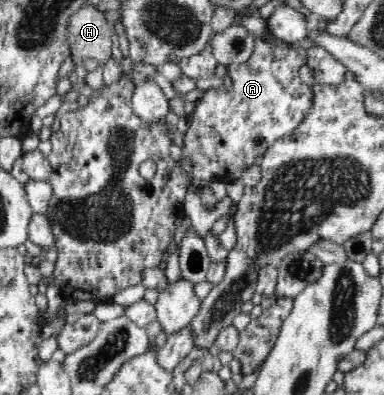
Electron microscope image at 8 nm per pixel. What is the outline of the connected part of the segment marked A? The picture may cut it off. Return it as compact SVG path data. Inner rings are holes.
M266 25L265 33L254 37L253 51L249 59L230 63L221 87L207 90L205 95L196 101L195 111L189 117L189 129L182 137L181 158L176 161L184 175L189 179L219 181L226 184L240 179L245 169L251 165L260 166L265 149L281 137L299 129L311 109L314 99L312 86L303 83L299 77L299 69L303 65L308 65L306 49L293 50L291 45L283 41L283 38L275 36L270 26Z

